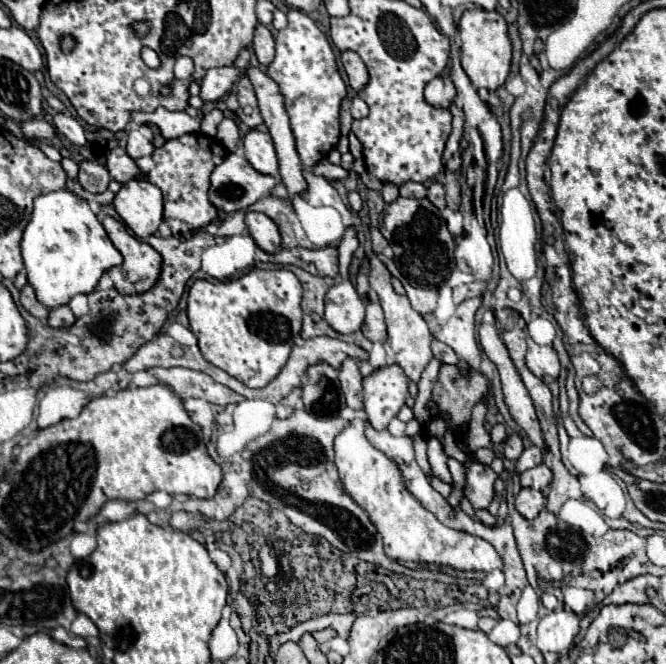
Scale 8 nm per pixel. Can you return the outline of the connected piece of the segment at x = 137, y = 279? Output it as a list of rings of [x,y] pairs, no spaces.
[[[106,216],[106,218],[102,220],[102,224],[104,224],[104,228],[106,228],[106,232],[108,232],[110,240],[112,240],[112,244],[114,244],[114,246],[120,250],[120,254],[124,256],[124,262],[122,262],[120,266],[114,266],[114,268],[108,270],[108,276],[112,278],[114,288],[116,288],[120,294],[144,294],[144,292],[148,292],[152,286],[156,286],[156,282],[160,280],[160,266],[162,266],[160,254],[158,254],[152,246],[148,246],[148,244],[136,240],[134,236],[130,236],[128,228],[126,228],[122,222],[114,220],[112,216]]]

